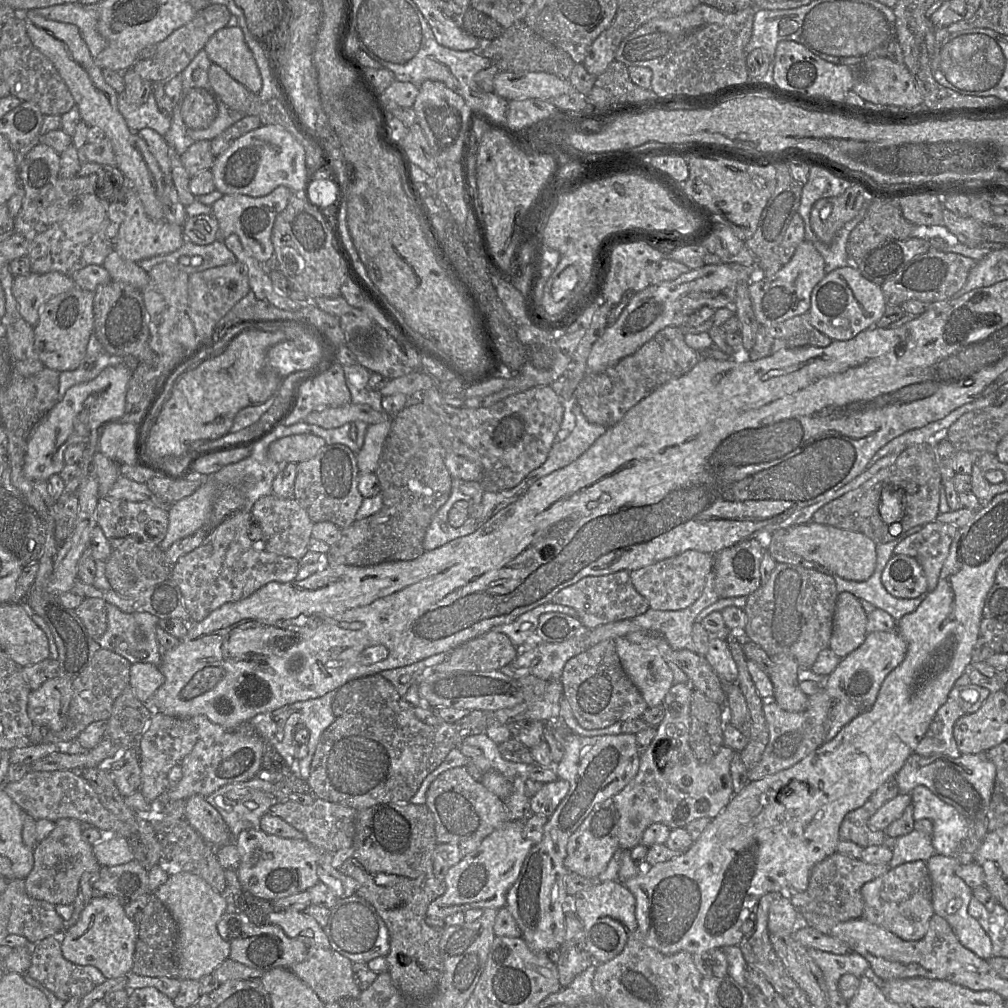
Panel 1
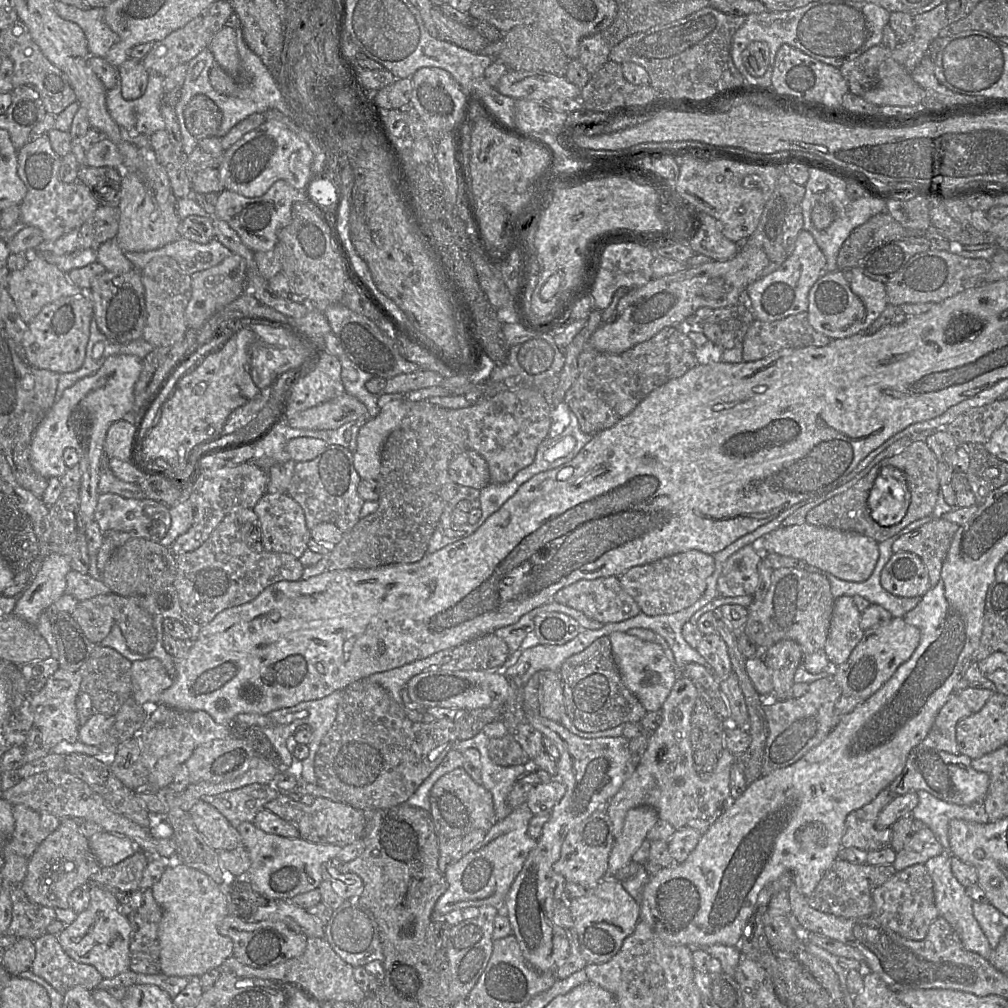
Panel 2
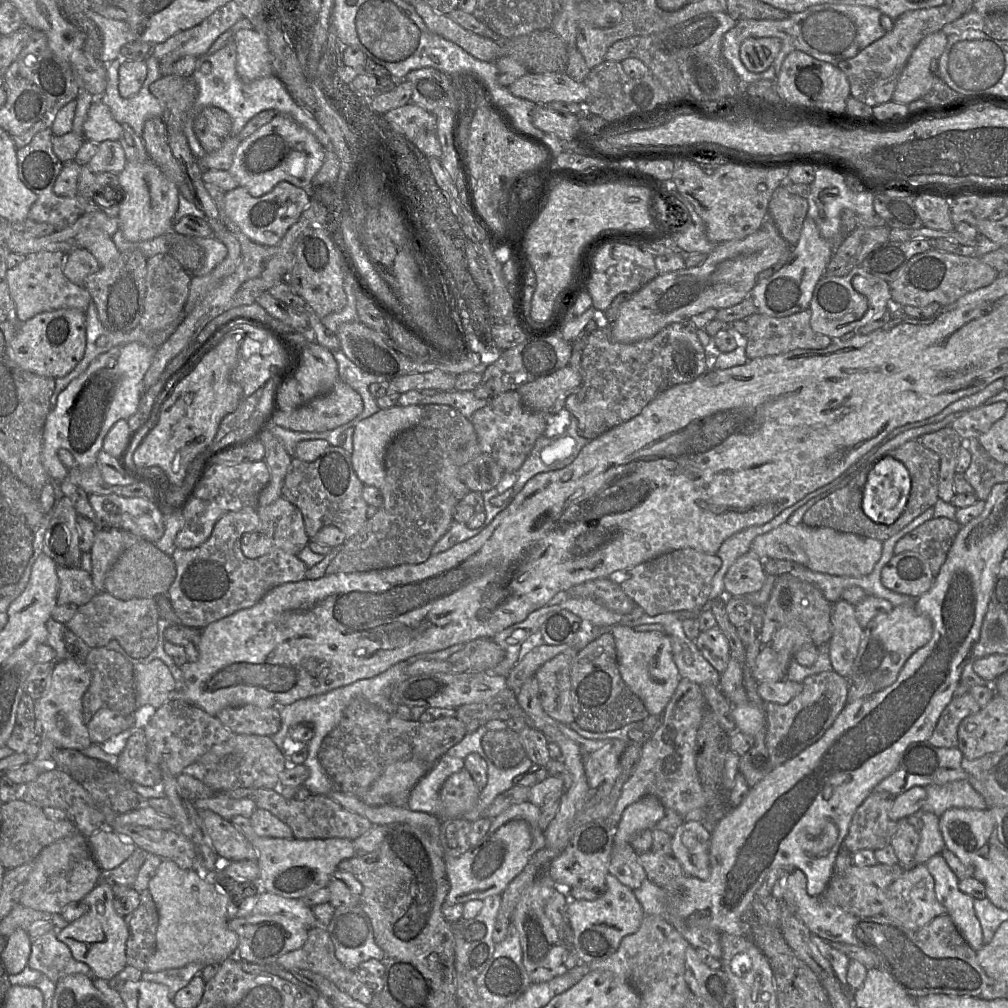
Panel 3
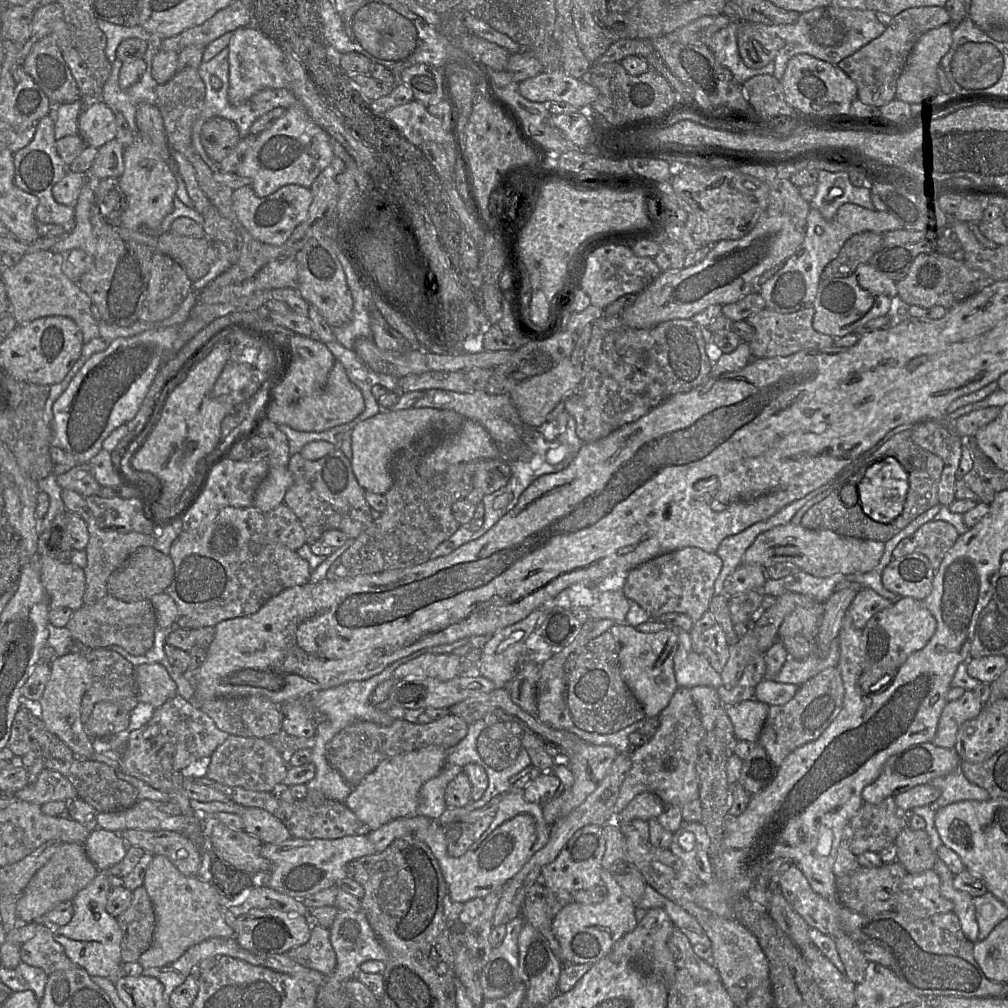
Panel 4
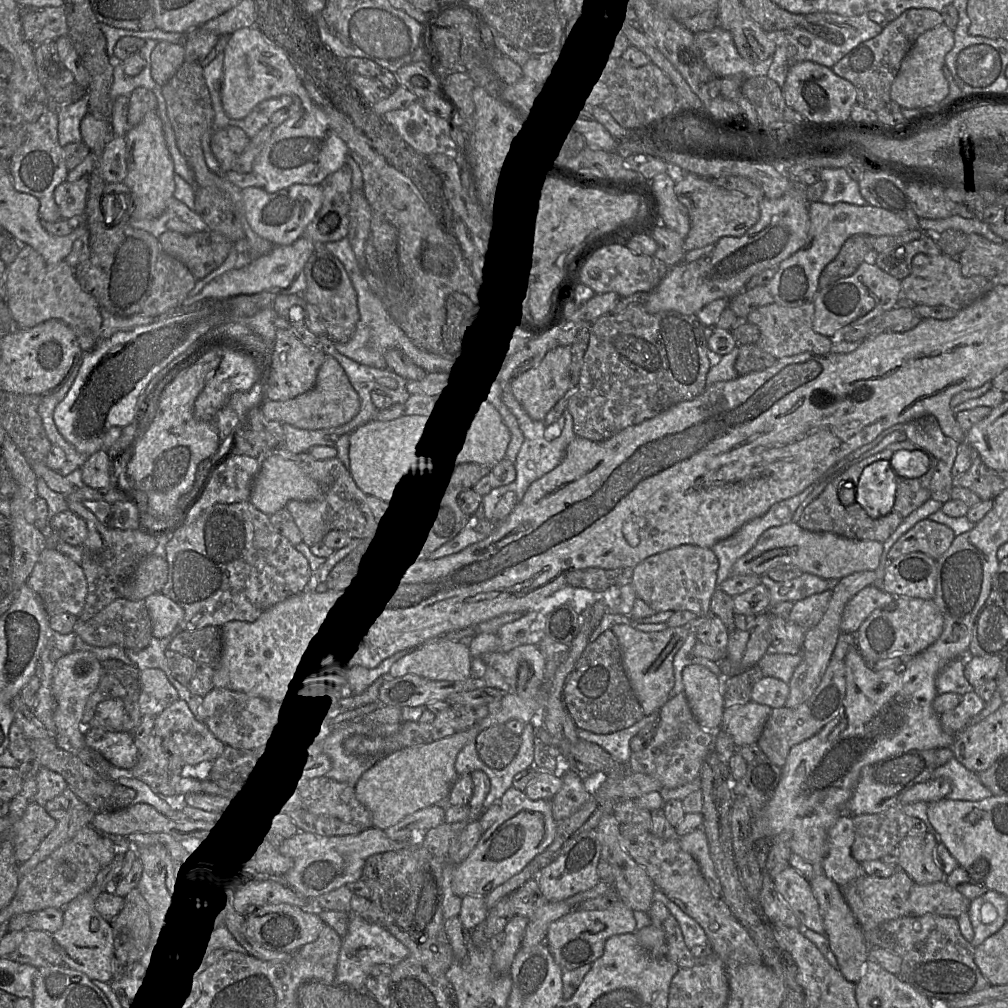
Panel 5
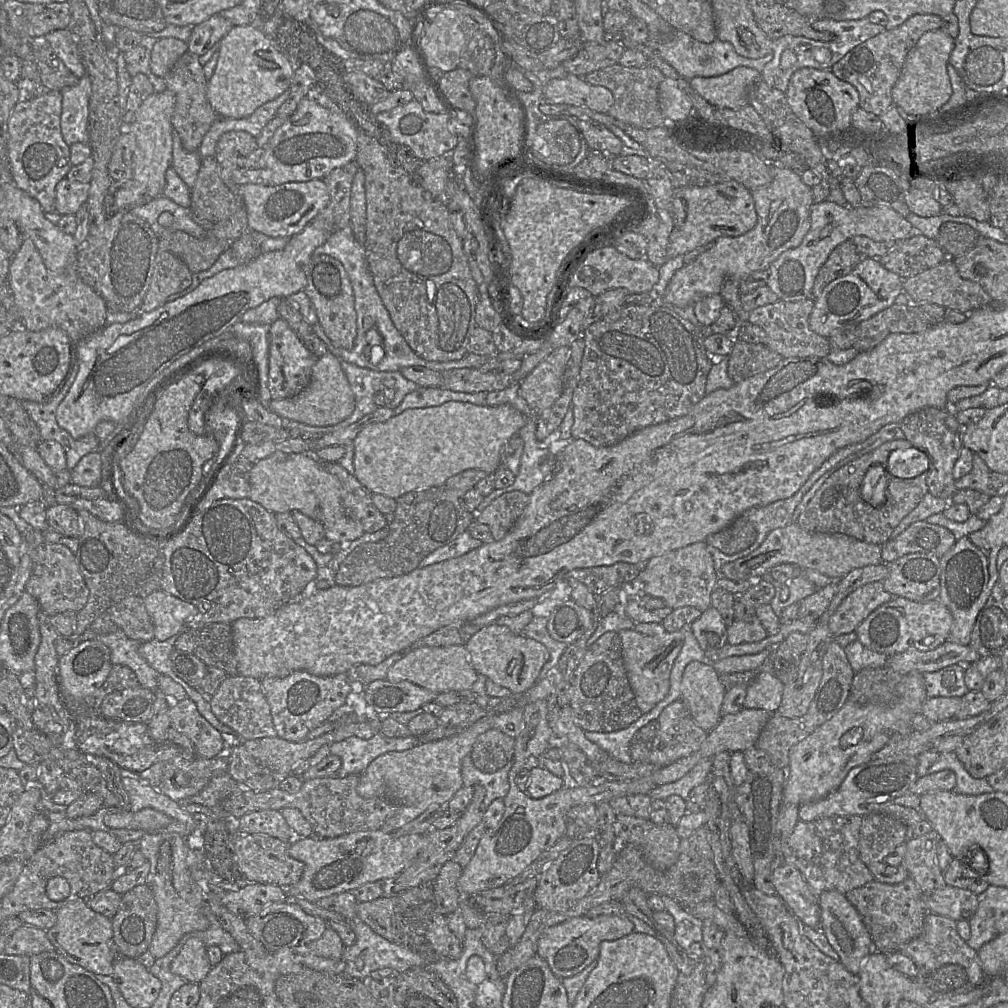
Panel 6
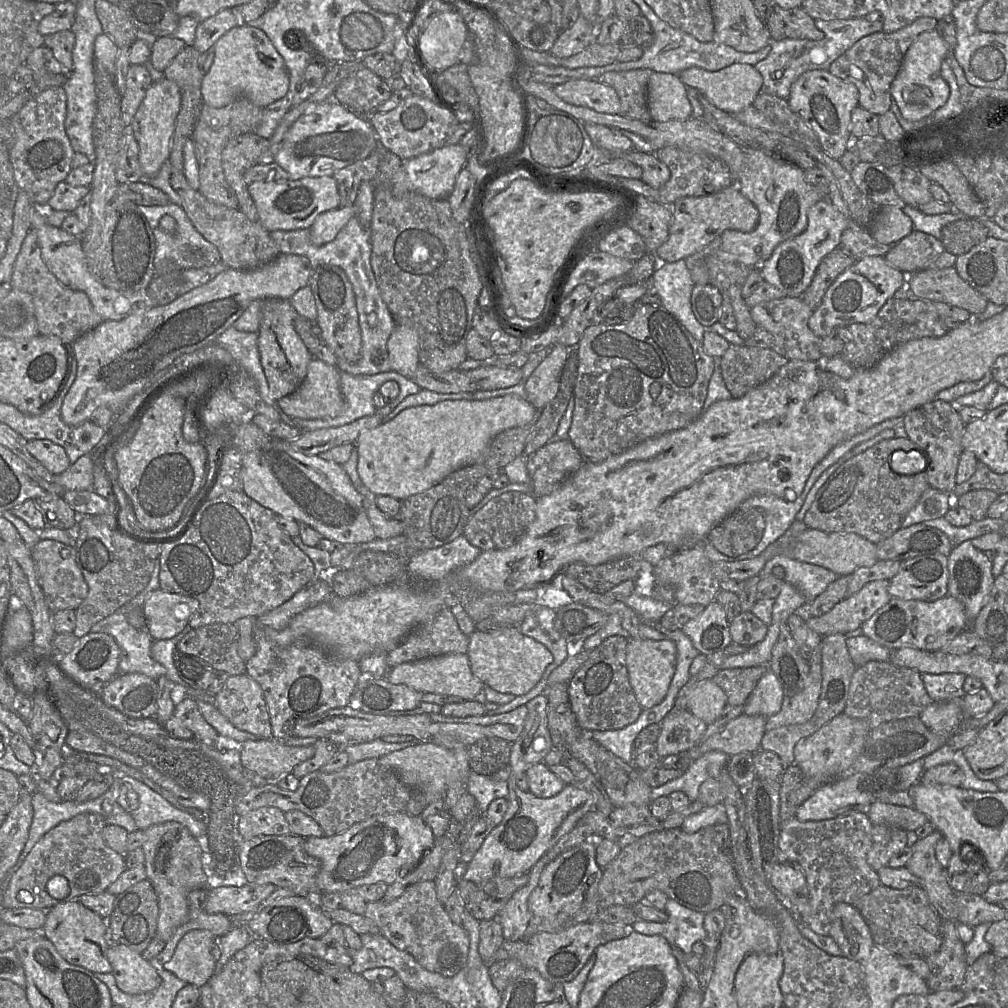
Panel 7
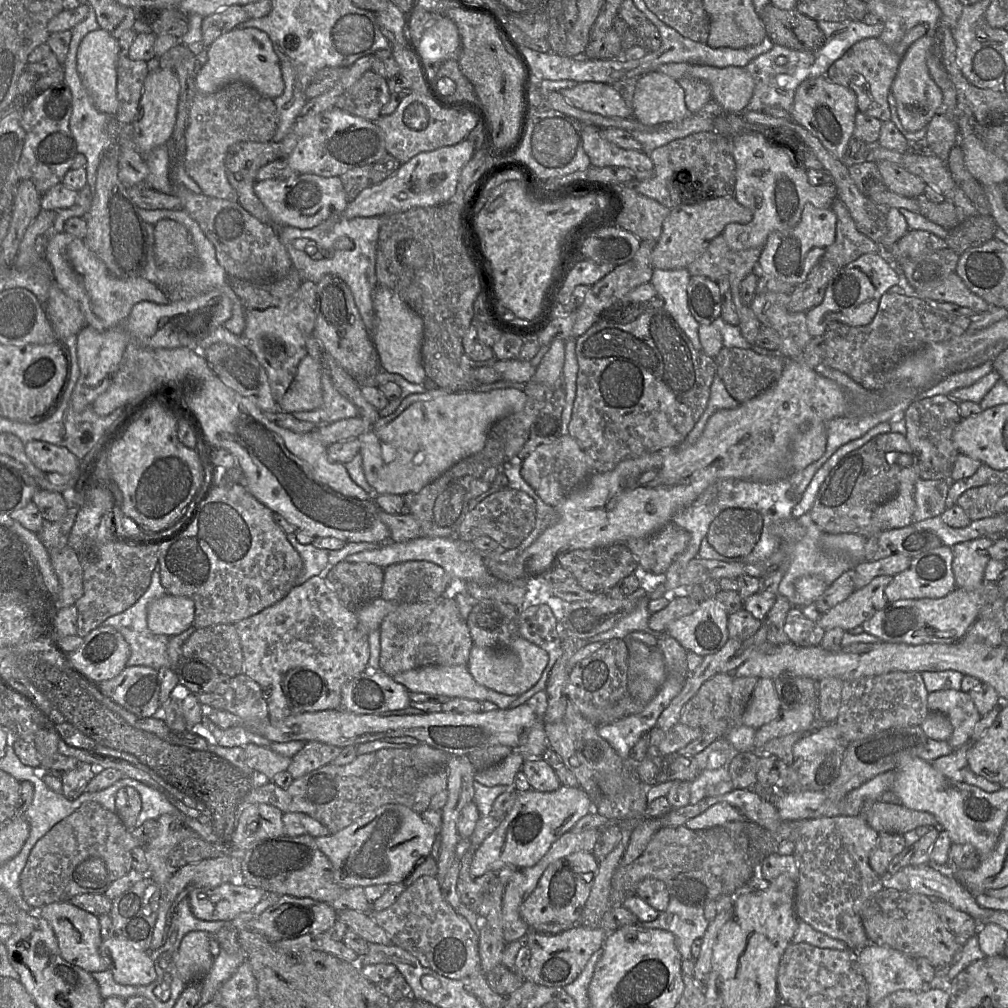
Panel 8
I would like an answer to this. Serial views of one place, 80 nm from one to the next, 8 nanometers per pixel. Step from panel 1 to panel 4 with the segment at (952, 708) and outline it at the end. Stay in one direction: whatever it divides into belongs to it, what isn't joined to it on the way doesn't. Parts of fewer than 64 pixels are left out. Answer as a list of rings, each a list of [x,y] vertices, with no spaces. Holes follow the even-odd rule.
[[[968,690],[959,699],[947,702],[941,712],[932,743],[937,747],[954,749],[959,728],[964,722],[976,717],[983,707],[973,691]]]

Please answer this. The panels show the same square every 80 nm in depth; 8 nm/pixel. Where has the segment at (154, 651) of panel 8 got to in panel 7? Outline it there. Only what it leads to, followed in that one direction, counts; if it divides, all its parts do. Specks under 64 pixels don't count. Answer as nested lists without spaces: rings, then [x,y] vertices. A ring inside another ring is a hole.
[[[159,559],[155,561],[154,569],[150,577],[150,581],[147,586],[141,591],[137,596],[131,599],[128,603],[123,605],[112,615],[102,619],[90,629],[93,633],[105,633],[114,638],[117,645],[120,648],[120,658],[118,664],[118,674],[122,673],[141,673],[154,680],[157,680],[160,676],[166,675],[166,669],[156,662],[151,656],[151,646],[153,644],[153,639],[149,635],[147,630],[139,630],[131,626],[126,619],[126,612],[132,608],[143,607],[145,599],[147,596],[160,589],[159,584],[159,572],[160,572],[160,562]]]

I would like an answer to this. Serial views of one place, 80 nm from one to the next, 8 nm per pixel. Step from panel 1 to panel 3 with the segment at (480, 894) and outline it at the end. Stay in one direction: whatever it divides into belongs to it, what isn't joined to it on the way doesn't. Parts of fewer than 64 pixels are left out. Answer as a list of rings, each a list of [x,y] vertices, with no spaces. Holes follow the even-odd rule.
[[[531,802],[514,804],[492,819],[486,834],[459,857],[446,856],[444,861],[450,881],[445,899],[448,905],[484,900],[504,892],[508,884],[524,869],[531,856],[545,846],[544,831],[538,825],[541,808]]]

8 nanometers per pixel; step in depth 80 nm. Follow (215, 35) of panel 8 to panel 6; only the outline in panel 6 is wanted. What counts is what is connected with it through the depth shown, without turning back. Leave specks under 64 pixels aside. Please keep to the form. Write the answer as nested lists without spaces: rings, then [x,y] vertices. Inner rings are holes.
[[[220,14],[211,16],[204,22],[193,26],[187,42],[188,51],[199,57],[204,55],[215,43],[221,41],[233,27],[232,22]]]

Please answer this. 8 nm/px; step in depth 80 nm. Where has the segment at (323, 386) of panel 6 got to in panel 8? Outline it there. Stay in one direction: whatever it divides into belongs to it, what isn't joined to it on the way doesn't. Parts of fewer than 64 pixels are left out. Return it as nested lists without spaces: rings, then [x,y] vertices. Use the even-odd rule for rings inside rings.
[[[306,355],[299,363],[296,376],[278,402],[284,412],[304,412],[318,409],[323,404],[321,376],[323,369],[316,360]]]

